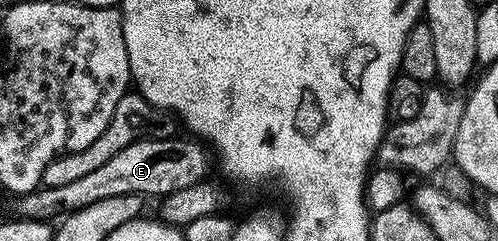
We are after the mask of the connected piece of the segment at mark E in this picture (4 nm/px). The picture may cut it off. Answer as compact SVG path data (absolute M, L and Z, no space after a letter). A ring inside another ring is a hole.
M146 138L136 140L127 150L115 154L111 162L106 162L100 170L95 170L92 174L87 174L87 178L79 178L79 182L71 182L71 186L55 186L46 188L44 186L32 192L29 196L22 196L16 201L20 219L23 220L48 220L54 219L56 212L60 214L72 214L83 210L87 206L95 206L95 202L107 202L107 198L123 198L124 196L156 196L162 198L175 194L176 191L187 190L196 184L202 183L209 172L209 156L206 145L198 142L196 139L189 140L157 140L158 138Z

